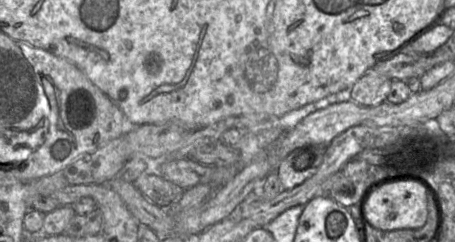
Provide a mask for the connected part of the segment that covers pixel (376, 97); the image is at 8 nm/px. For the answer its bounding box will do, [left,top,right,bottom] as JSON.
[348,71,392,107]

